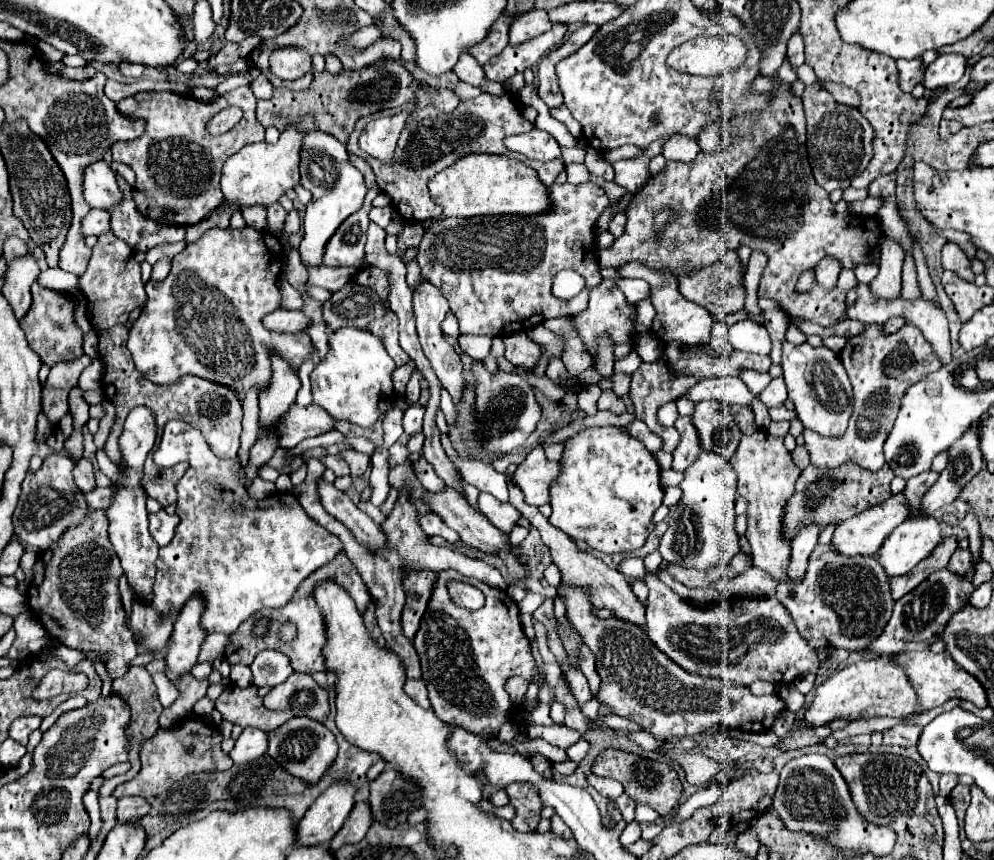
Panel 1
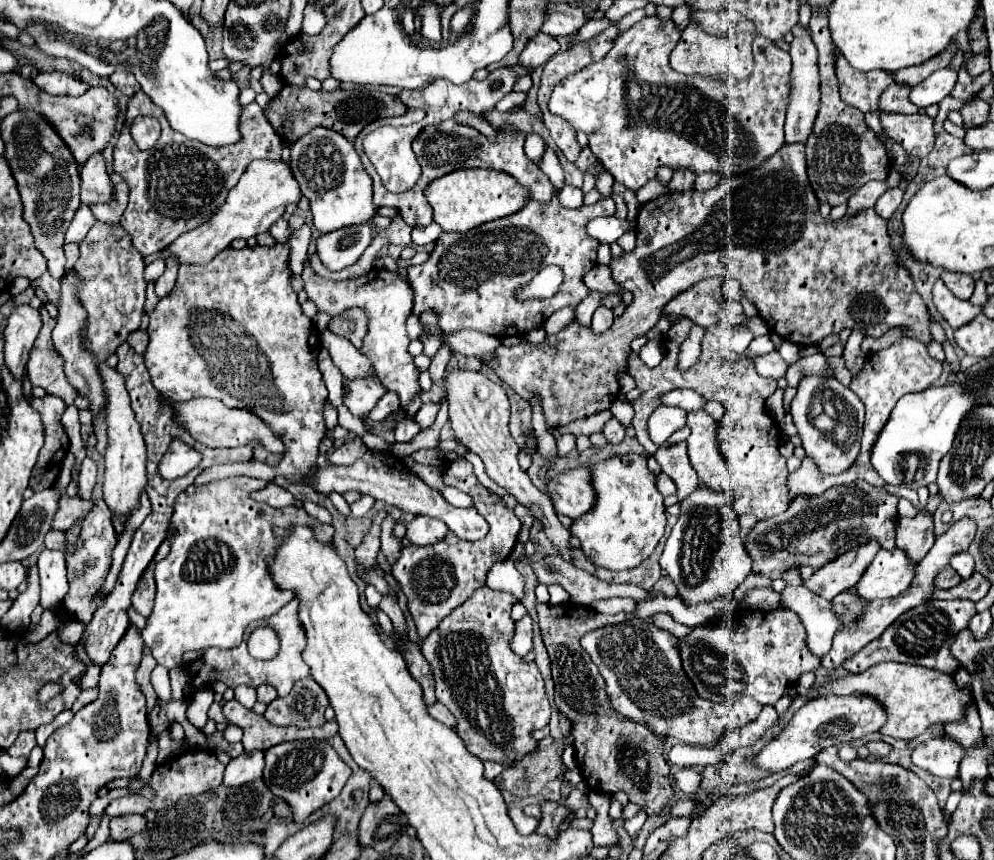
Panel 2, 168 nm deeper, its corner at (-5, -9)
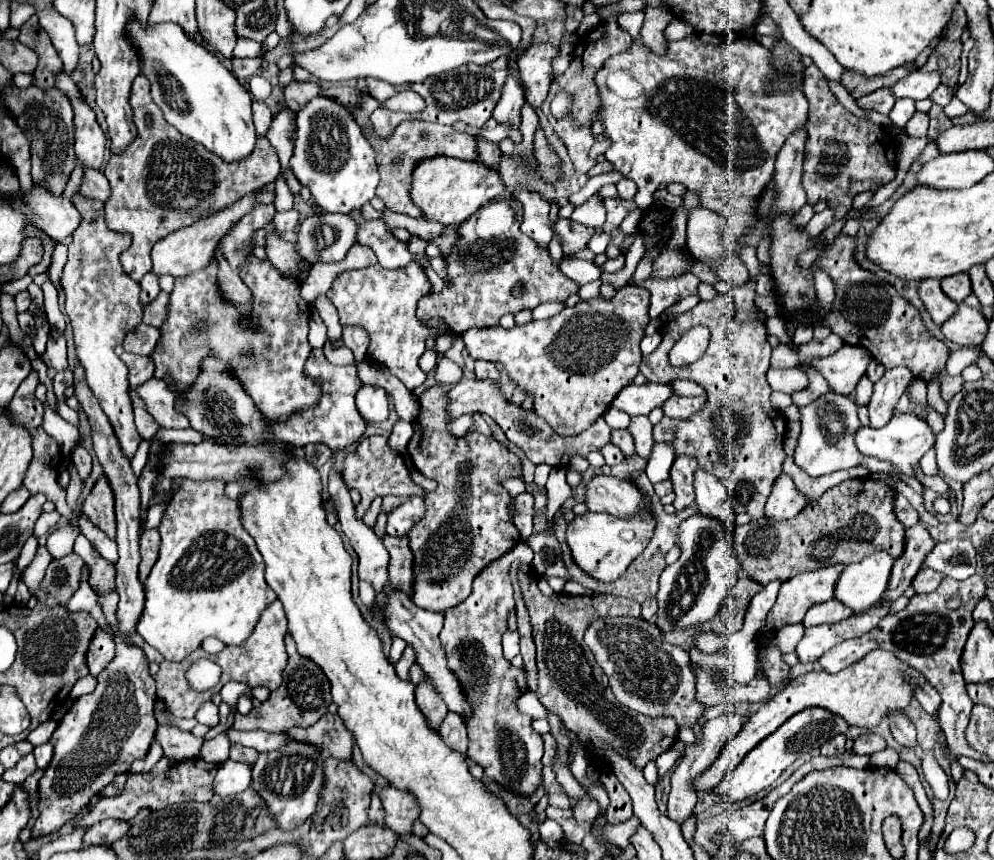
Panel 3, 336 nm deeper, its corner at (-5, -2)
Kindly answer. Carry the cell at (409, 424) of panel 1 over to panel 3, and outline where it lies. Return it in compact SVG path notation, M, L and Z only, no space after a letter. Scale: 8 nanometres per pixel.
M461 380L449 390L449 398L451 398L449 412L453 418L459 418L461 414L467 414L467 412L481 412L481 414L491 416L503 428L505 436L515 446L519 446L533 464L549 464L553 468L567 468L571 456L587 456L589 452L601 450L605 444L609 444L611 432L613 432L613 428L601 416L585 432L571 438L563 438L555 434L555 430L543 418L539 418L533 410L525 410L505 400L501 392L501 384L487 382L487 380Z

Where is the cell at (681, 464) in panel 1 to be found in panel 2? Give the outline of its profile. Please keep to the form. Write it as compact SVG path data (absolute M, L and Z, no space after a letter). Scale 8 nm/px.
M673 443L669 447L661 447L655 453L655 459L659 461L663 473L667 473L673 483L677 485L677 497L679 501L687 497L699 483L699 477L687 457L687 443Z

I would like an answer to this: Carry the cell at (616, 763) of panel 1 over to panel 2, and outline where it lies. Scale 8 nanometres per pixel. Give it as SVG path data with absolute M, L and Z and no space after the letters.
M537 605L539 627L543 643L551 657L551 671L555 681L555 703L561 713L573 723L577 763L583 769L585 783L591 789L601 789L603 793L623 791L629 795L631 803L645 809L647 815L661 815L663 809L673 801L673 787L669 779L669 765L663 759L665 737L653 735L645 725L635 723L621 713L617 713L605 693L605 681L591 657L579 645L579 639L599 627L609 623L621 623L627 619L625 613L603 615L593 607L585 605Z

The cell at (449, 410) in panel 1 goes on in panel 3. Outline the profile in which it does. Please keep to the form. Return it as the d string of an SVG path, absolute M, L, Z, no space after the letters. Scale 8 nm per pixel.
M515 478L515 480L509 480L509 482L503 482L505 484L505 488L509 490L509 494L511 494L511 518L515 516L515 498L521 494L521 492L525 492L525 482L521 480L521 478Z

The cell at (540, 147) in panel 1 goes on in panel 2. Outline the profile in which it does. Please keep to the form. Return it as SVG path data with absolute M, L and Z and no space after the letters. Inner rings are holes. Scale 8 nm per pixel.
M545 145L545 153L539 159L539 169L547 173L557 187L557 195L547 201L547 205L529 201L521 211L509 217L483 223L465 233L443 233L435 241L431 257L417 267L409 267L409 281L415 293L415 315L427 309L437 311L443 333L477 329L499 339L511 335L523 339L531 329L545 323L551 313L561 307L577 307L589 295L587 285L583 285L583 273L595 267L599 241L593 239L585 227L595 217L615 215L615 203L611 197L603 197L603 201L595 205L581 205L577 209L563 207L559 191L565 187L565 171L549 145ZM547 265L561 267L565 275L561 289L549 299L533 297L519 301L515 291L529 285Z

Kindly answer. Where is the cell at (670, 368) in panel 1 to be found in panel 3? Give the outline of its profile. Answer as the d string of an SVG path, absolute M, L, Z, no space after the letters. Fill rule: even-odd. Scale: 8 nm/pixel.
M725 294L709 302L699 302L675 320L665 322L661 334L663 342L655 354L643 356L641 374L650 382L662 384L675 378L693 380L707 390L707 402L705 408L689 420L665 416L653 428L655 442L673 444L675 456L687 454L695 458L701 470L715 474L715 478L727 486L735 512L747 512L753 518L761 518L771 488L781 474L781 464L785 460L781 444L787 430L783 414L771 406L771 386L765 378L771 358L765 326L761 322L739 324L735 320L733 296ZM693 326L707 326L711 330L709 346L691 366L675 368L669 364L669 350Z

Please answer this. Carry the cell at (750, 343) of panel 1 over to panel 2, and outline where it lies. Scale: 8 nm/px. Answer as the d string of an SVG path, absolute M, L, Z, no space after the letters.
M771 351L767 355L759 355L759 357L753 357L753 365L757 369L759 375L763 377L773 377L773 379L779 379L779 377L785 377L785 371L787 371L787 363L781 359L779 351Z

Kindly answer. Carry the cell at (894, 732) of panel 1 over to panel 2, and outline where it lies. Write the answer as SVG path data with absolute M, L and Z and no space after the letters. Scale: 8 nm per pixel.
M871 741L871 743L867 743L867 747L869 747L871 755L877 757L877 759L887 757L887 755L893 751L893 747L891 747L889 743L883 743L883 741Z

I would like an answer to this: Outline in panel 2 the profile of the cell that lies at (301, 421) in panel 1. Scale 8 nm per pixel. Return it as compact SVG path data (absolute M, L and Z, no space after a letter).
M191 399L185 403L171 401L171 405L175 407L175 419L197 441L205 443L207 447L241 447L241 445L251 445L255 441L257 445L261 445L269 453L277 453L277 455L285 453L283 441L271 431L271 427L263 419L255 417L255 413L251 413L251 411L229 409L217 399Z

